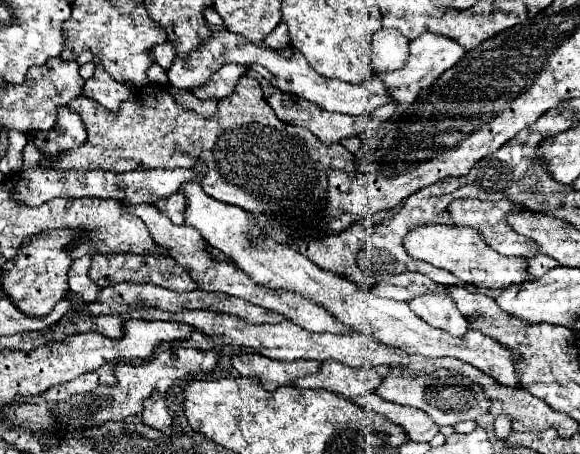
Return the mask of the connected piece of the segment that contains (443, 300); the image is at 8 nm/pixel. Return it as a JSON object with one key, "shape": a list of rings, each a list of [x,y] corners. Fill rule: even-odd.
{"shape":[[[444,287],[440,291],[428,291],[408,301],[410,309],[418,313],[432,327],[446,329],[450,335],[464,335],[468,329],[466,319],[458,313],[458,307],[450,295],[450,289]]]}

